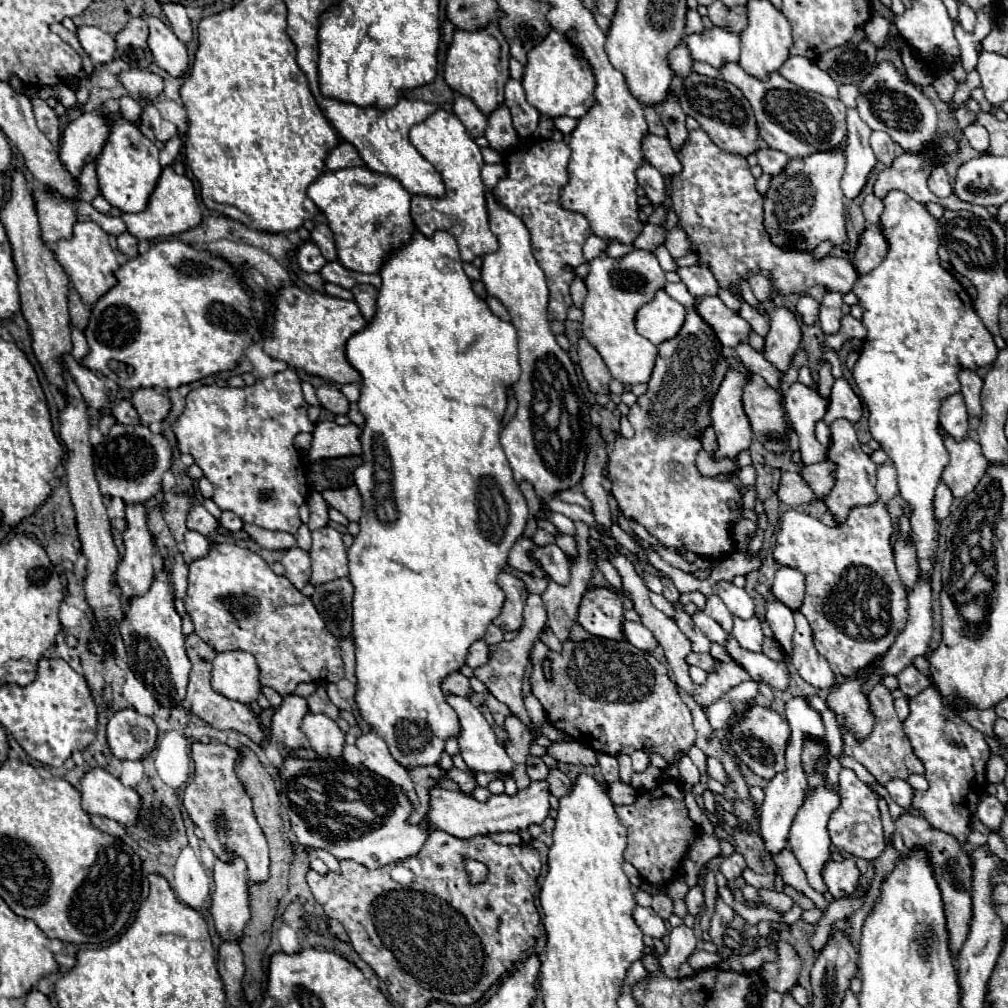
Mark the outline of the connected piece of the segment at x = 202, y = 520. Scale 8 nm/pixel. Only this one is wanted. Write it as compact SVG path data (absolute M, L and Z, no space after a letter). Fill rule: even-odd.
M194 505L188 513L188 529L198 531L202 535L210 535L218 529L218 521L202 505Z

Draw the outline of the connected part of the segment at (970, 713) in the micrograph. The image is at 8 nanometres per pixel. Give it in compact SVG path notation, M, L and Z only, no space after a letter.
M964 709L964 721L970 723L974 729L978 729L982 735L998 739L994 733L994 723L996 723L996 713L994 709L978 711L978 709Z

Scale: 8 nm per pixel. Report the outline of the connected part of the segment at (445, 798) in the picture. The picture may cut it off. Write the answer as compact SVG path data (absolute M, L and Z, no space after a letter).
M532 781L528 789L518 791L514 797L508 795L492 795L486 803L480 803L472 797L466 797L456 791L446 789L432 789L430 791L430 813L428 819L436 829L444 829L446 833L452 833L454 837L476 837L476 835L488 835L496 831L522 831L532 823L542 823L550 813L550 789L546 781Z

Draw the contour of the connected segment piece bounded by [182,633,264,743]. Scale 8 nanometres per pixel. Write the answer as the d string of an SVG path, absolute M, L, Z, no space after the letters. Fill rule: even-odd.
M192 633L186 637L186 653L188 653L188 659L192 663L192 671L190 671L188 695L182 701L182 705L188 707L194 715L198 715L200 719L204 719L206 723L210 723L216 729L234 729L234 731L240 731L246 737L250 737L254 743L262 743L264 741L264 729L260 725L258 715L248 705L242 705L238 701L230 701L212 689L210 671L212 671L212 661L216 657L216 651L210 645L206 645L200 637L196 637L196 633Z

